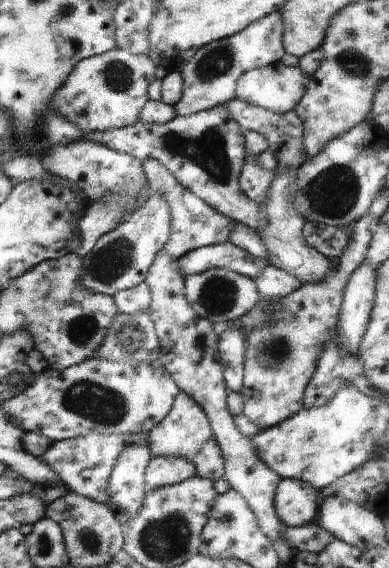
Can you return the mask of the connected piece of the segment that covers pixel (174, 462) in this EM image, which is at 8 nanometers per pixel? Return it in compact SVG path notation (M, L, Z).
M154 455L145 472L145 494L153 486L173 485L197 475L197 468L187 458Z

